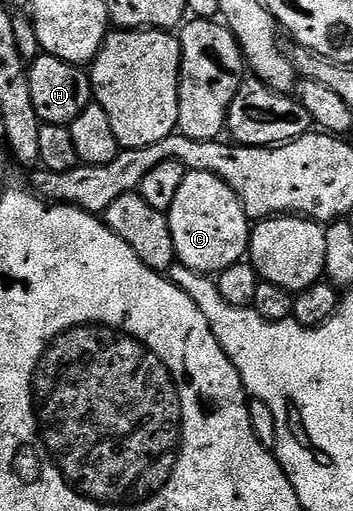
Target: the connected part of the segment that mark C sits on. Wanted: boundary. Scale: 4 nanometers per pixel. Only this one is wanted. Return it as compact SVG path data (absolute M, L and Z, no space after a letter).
M188 172L172 208L168 211L174 257L179 263L207 276L217 276L232 264L243 261L252 246L252 222L240 200L216 175Z

